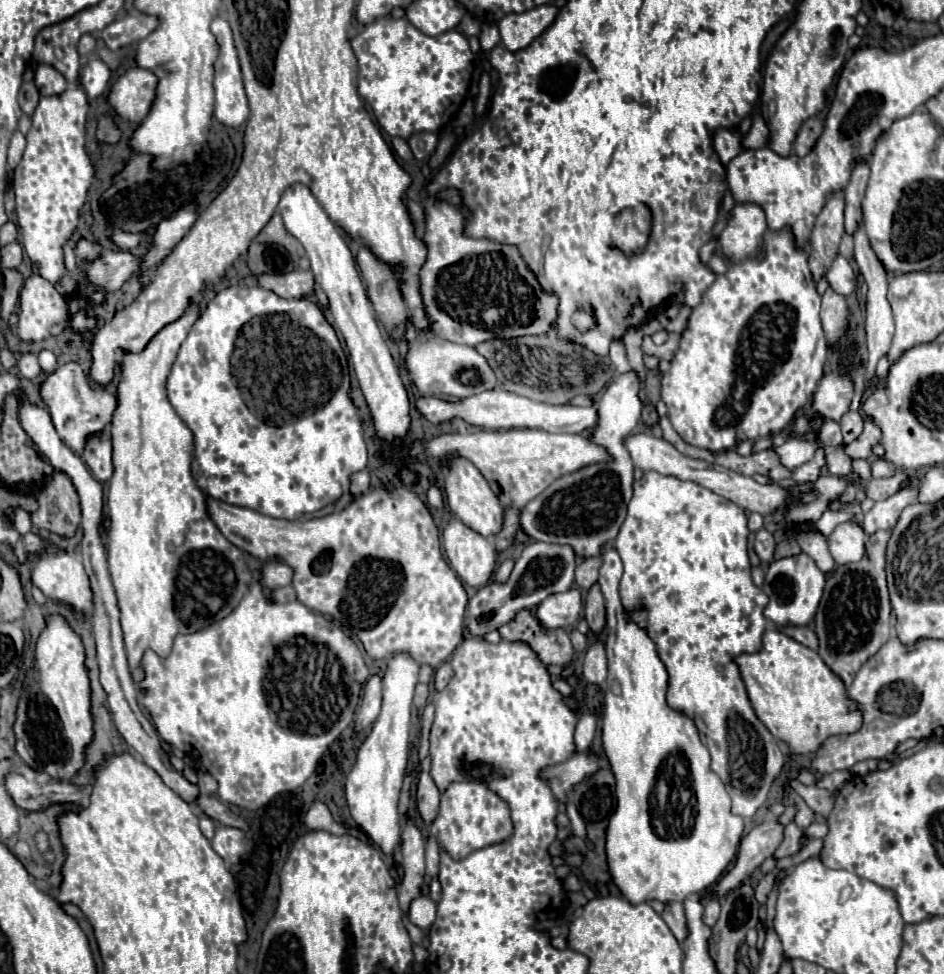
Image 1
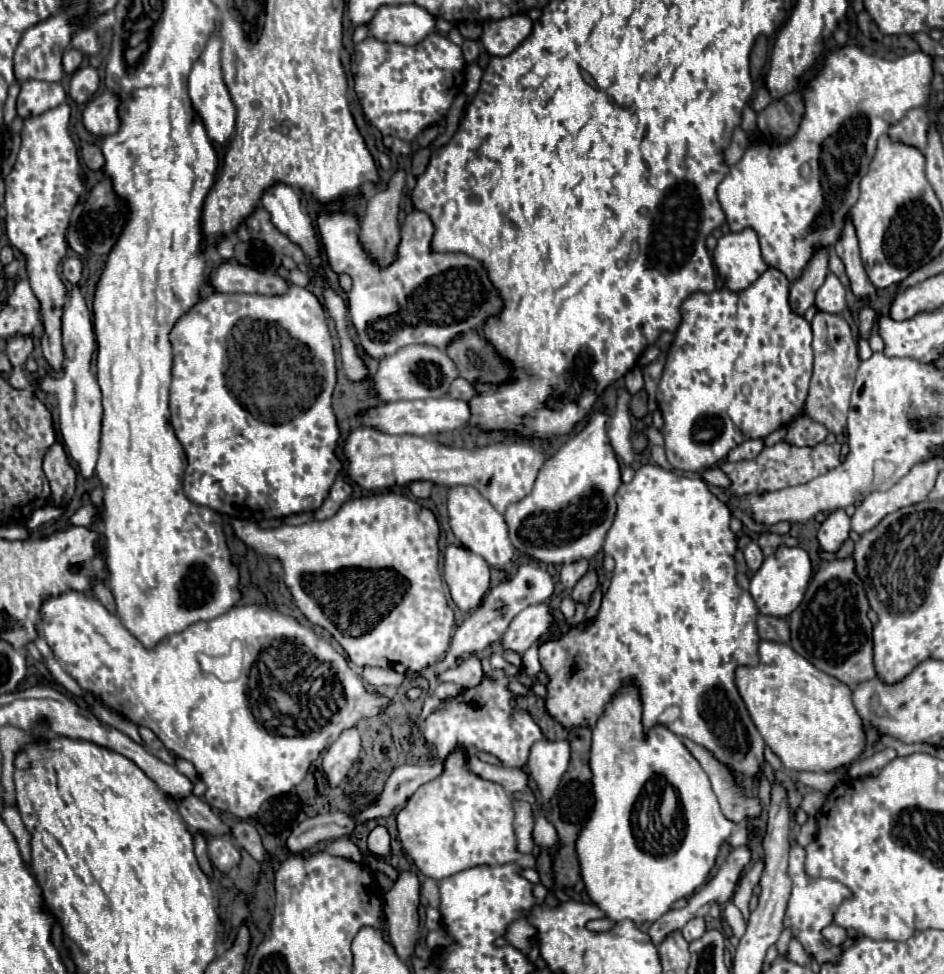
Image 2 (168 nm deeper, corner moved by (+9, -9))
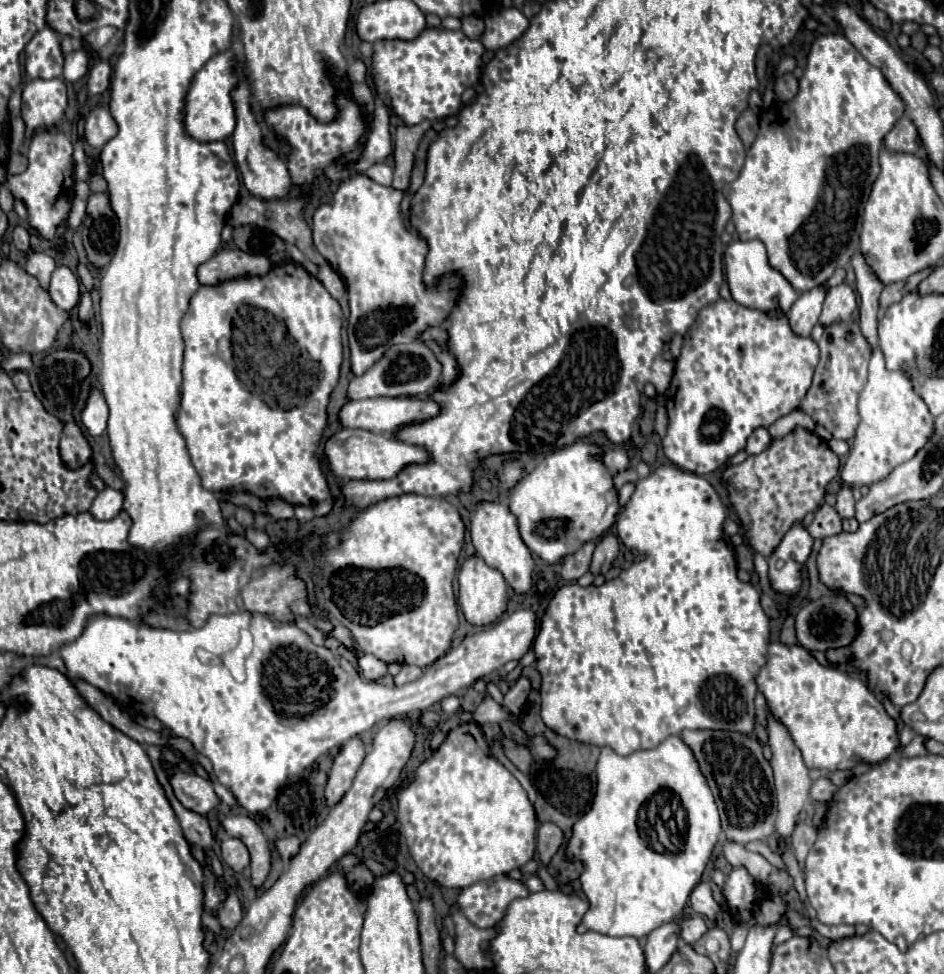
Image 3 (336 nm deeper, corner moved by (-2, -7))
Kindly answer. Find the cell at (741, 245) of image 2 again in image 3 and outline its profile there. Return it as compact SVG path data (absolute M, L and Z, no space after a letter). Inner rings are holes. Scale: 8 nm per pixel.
M757 239L753 241L733 241L727 245L725 249L725 277L731 289L731 297L749 309L759 309L767 315L787 315L791 305L797 301L799 293L789 285L789 281L775 271L773 267L769 267L767 263L767 253L765 253L765 245Z

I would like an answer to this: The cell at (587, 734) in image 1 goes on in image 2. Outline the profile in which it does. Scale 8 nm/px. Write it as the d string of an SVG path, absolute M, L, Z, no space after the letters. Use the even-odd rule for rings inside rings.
M570 739L534 743L530 749L528 771L540 789L540 803L550 809L550 799L558 791L560 779L570 763Z

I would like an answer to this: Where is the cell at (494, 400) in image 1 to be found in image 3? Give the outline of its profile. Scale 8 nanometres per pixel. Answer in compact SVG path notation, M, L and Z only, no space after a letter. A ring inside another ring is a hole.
M375 397L365 401L347 401L339 411L339 421L343 427L351 429L365 429L371 433L393 433L409 423L425 421L439 413L439 405L431 399L389 399L389 397Z

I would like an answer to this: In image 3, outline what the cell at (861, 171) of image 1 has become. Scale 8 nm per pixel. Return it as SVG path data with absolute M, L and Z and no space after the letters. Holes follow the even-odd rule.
M855 253L851 259L851 267L857 275L857 293L861 297L859 307L859 325L865 341L871 349L877 347L877 313L879 313L879 293L883 283L873 275L873 271L865 265L861 253Z

